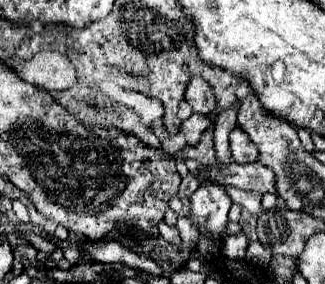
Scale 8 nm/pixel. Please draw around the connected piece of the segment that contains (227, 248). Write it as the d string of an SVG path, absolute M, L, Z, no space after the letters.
M241 231L239 235L229 235L223 239L221 255L225 255L227 259L233 259L233 261L243 261L245 249L247 249L247 235Z

